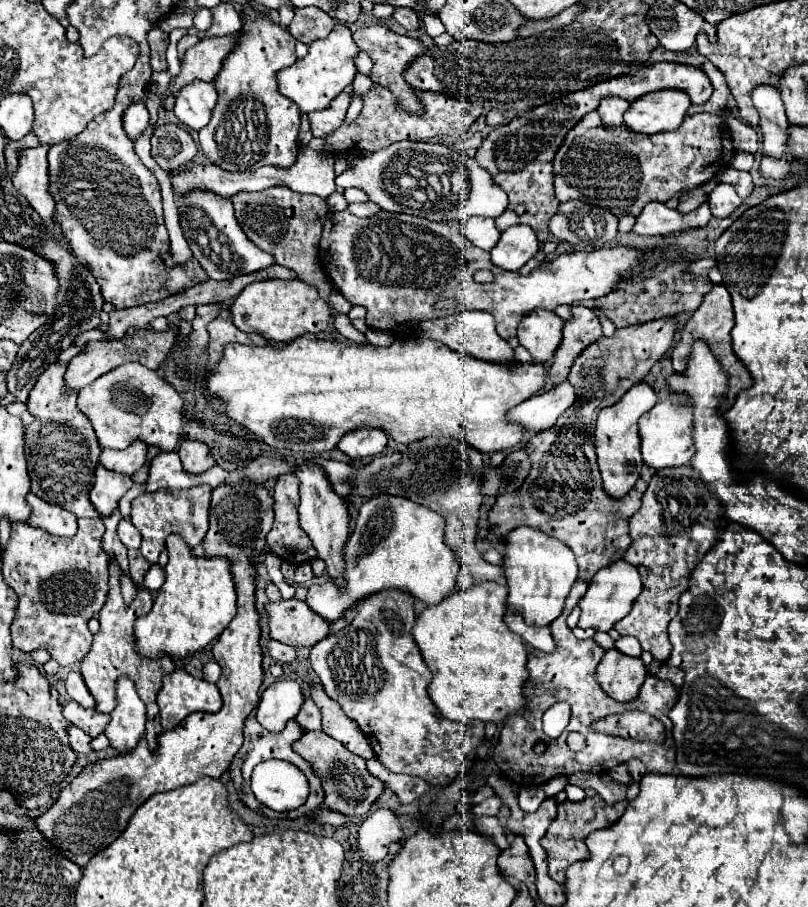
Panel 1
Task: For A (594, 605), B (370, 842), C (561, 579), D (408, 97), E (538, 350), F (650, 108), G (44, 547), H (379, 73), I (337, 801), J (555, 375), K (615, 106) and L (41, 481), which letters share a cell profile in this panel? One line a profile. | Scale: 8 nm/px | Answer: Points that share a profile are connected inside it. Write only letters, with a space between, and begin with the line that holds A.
A
B
C
D H
E
F
G
I
J
K
L

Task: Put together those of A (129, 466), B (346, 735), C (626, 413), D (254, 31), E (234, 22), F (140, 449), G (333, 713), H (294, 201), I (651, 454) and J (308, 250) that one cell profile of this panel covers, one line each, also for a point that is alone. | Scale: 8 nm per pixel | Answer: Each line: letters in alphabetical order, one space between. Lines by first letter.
A F
B G
C
D
E
H J
I

